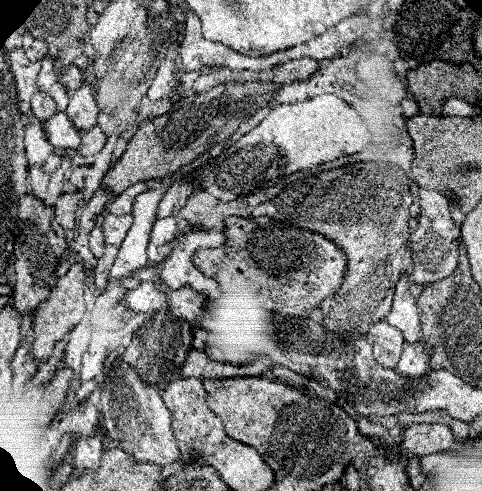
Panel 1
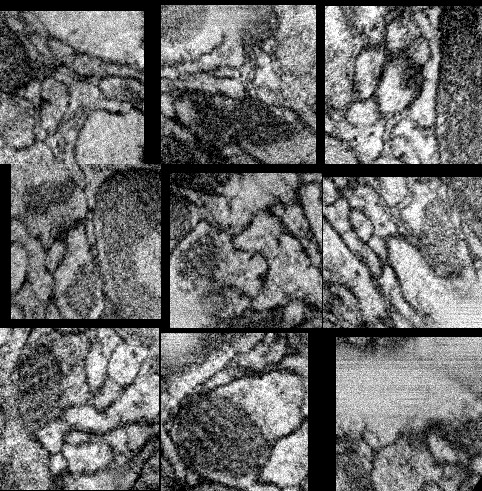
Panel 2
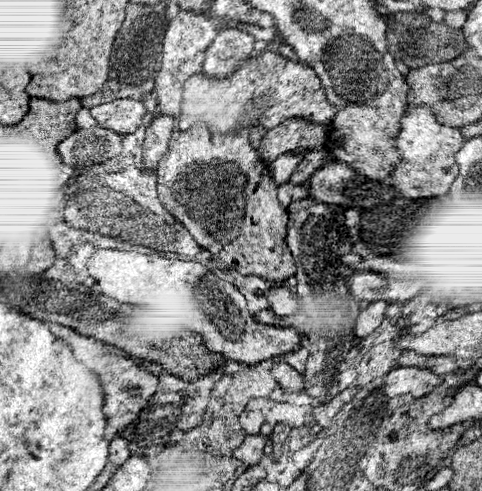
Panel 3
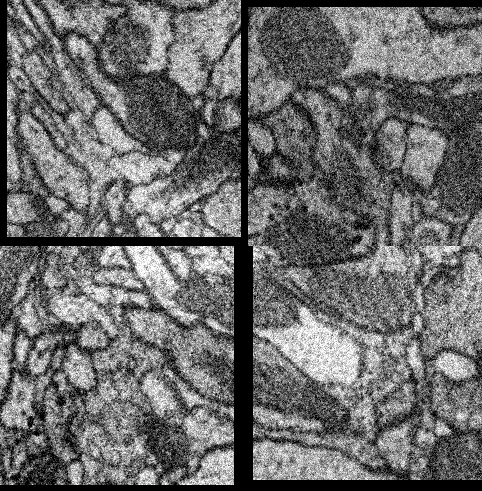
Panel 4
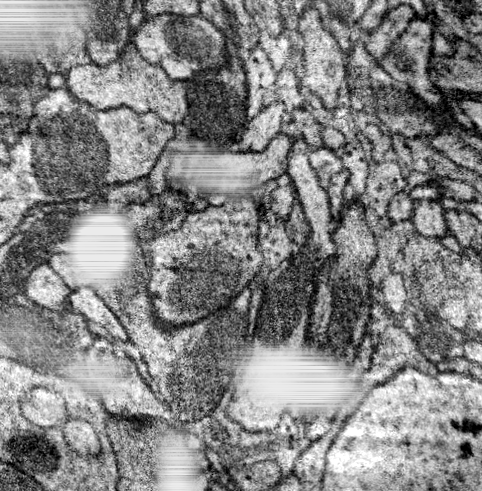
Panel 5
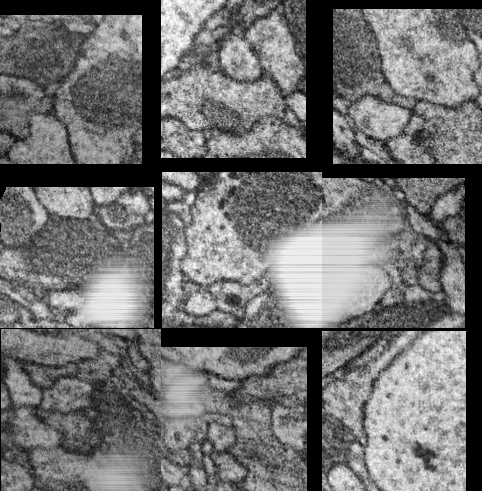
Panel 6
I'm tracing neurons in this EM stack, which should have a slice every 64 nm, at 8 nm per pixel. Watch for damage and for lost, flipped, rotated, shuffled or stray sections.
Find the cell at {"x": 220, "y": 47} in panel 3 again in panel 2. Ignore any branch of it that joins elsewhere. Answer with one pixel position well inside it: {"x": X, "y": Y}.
{"x": 123, "y": 367}

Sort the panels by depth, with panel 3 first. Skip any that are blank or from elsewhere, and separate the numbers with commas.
3, 6, 4, 5, 1, 2

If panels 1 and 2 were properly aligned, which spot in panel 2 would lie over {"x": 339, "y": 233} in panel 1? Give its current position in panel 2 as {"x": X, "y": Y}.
{"x": 153, "y": 233}

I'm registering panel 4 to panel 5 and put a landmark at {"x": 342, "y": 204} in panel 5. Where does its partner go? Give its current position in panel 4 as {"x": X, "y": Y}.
{"x": 130, "y": 290}

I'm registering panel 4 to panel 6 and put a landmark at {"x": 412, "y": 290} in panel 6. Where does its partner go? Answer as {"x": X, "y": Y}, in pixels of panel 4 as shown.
{"x": 361, "y": 400}

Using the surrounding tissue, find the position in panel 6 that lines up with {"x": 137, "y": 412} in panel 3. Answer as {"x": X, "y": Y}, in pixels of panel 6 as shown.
{"x": 337, "y": 419}

